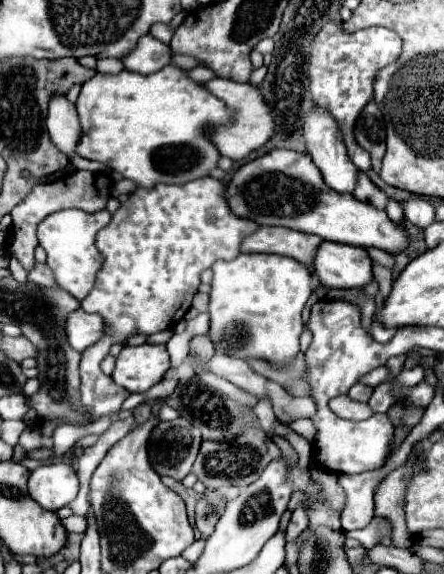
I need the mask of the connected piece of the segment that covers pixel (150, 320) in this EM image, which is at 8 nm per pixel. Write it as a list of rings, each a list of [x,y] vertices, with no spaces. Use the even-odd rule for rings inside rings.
[[[201,178],[195,182],[185,182],[183,186],[159,184],[159,186],[153,186],[153,190],[137,188],[133,194],[129,194],[127,202],[123,202],[121,208],[113,214],[109,226],[97,234],[97,248],[105,256],[105,262],[97,274],[95,288],[81,302],[81,308],[85,312],[99,314],[105,322],[103,338],[91,344],[91,352],[83,352],[81,406],[91,420],[97,420],[105,414],[119,412],[123,400],[129,396],[125,388],[117,386],[99,368],[103,358],[109,354],[109,348],[135,334],[149,336],[149,334],[173,328],[191,306],[193,294],[199,288],[199,274],[211,268],[215,260],[237,258],[241,240],[259,228],[257,222],[237,218],[235,214],[231,214],[227,200],[223,200],[223,192],[225,192],[225,184],[215,178]]]

